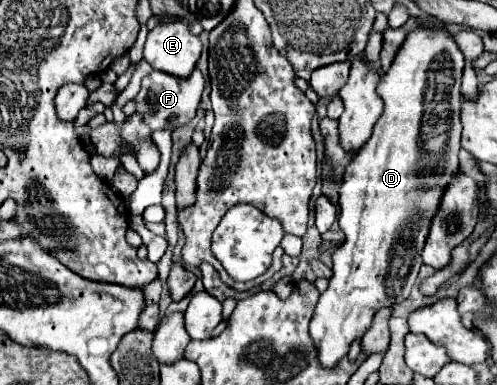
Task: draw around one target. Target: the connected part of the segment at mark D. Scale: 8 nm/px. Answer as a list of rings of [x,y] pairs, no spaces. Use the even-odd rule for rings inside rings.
[[[424,24],[406,34],[390,70],[378,84],[384,112],[374,126],[372,138],[358,150],[342,174],[338,220],[346,242],[332,254],[334,274],[328,290],[320,294],[310,322],[310,336],[318,344],[318,360],[326,368],[336,366],[348,354],[352,340],[370,328],[380,308],[400,304],[410,296],[422,266],[422,248],[430,232],[430,222],[440,208],[444,190],[458,174],[458,152],[462,148],[462,122],[456,108],[446,152],[438,154],[438,164],[430,172],[420,168],[426,152],[418,148],[424,96],[430,76],[440,76],[438,80],[442,82],[438,84],[446,84],[446,88],[460,88],[462,70],[464,56],[450,32],[442,24]]]

